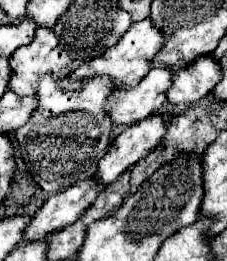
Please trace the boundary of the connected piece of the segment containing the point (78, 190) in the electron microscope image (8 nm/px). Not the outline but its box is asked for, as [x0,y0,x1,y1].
[24,178,100,242]

